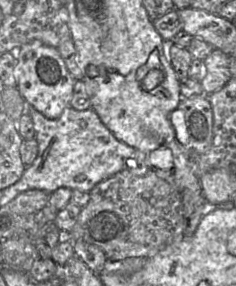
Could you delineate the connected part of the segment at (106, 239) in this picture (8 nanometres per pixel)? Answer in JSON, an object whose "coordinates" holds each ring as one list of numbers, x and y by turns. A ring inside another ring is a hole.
{"coordinates":[[124,169,98,183,89,193,88,203,81,209,71,233,65,237,96,245,104,251,108,261,151,257,184,237,185,218,182,195,152,170,144,176,135,176]]}

